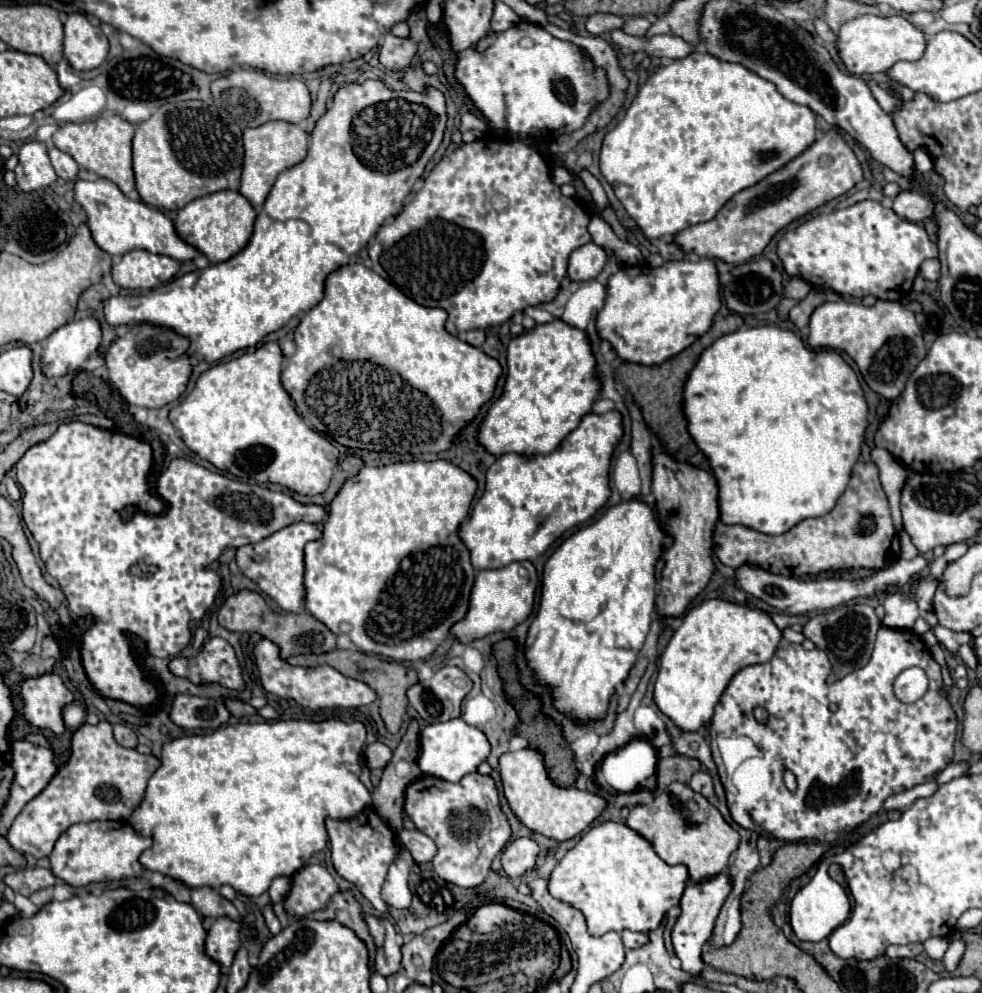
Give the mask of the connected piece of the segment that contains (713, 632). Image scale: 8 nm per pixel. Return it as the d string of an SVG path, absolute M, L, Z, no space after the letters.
M707 599L693 607L681 627L673 633L655 681L655 703L683 731L697 731L711 721L715 705L731 677L755 663L773 657L783 639L783 631L767 611L733 603L727 599Z

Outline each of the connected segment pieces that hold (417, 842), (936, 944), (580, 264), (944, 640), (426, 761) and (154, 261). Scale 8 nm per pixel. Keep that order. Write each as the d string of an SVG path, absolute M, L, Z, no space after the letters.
M413 829L413 831L403 831L401 835L401 841L405 841L405 847L411 851L415 863L425 863L425 861L431 861L433 855L437 853L437 847L435 843L423 835L421 831Z
M931 937L929 941L925 941L923 943L923 947L925 947L925 951L927 951L927 955L931 957L931 959L943 959L943 955L945 955L945 951L947 951L947 939L943 939L943 937Z
M589 241L571 253L567 275L573 281L589 281L603 271L605 263L607 263L605 249Z
M939 625L933 627L933 633L939 639L939 643L951 651L957 651L955 647L959 643L963 643L963 633L953 633L953 631Z
M461 717L437 723L437 725L427 725L421 731L421 753L419 753L419 769L425 775L435 775L445 781L457 783L469 773L475 773L477 767L489 757L491 745L485 737L483 731L477 727L465 723Z
M145 249L125 253L113 263L113 281L123 289L153 289L171 281L181 263L167 255L153 255Z

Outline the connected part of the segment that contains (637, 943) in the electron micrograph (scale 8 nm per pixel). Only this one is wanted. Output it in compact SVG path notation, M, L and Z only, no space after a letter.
M623 931L621 939L627 949L637 949L637 947L643 947L649 943L647 933L635 933L635 931Z

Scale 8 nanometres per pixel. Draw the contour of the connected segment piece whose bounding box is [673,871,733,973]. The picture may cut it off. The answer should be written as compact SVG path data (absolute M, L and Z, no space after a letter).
M721 871L721 873L713 875L709 881L689 883L685 887L685 893L681 897L683 915L677 919L677 923L673 927L673 947L675 947L677 957L681 959L681 969L683 971L687 971L687 973L699 973L705 967L705 963L701 961L701 951L703 951L705 941L713 933L715 919L719 915L719 909L721 909L723 901L727 899L731 887L733 887L733 877L729 875L729 871Z

